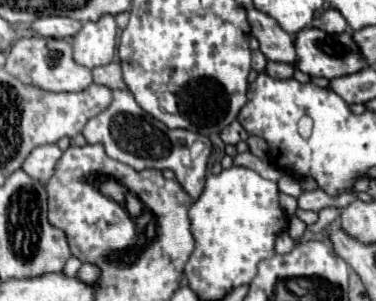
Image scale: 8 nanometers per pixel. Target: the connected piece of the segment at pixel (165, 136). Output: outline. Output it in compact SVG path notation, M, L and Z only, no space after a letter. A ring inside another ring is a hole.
M114 91L114 99L110 103L110 107L106 111L102 111L100 115L92 117L82 135L86 137L86 141L90 145L100 143L106 149L106 155L112 159L118 159L134 169L170 169L174 171L176 179L180 181L180 185L188 191L188 195L192 199L198 199L198 195L202 193L204 187L204 177L206 177L206 163L210 157L210 141L206 137L200 137L194 131L188 129L166 129L164 123L160 123L158 119L150 117L132 97L132 93L126 91ZM202 141L206 147L198 157L190 155L190 147Z

